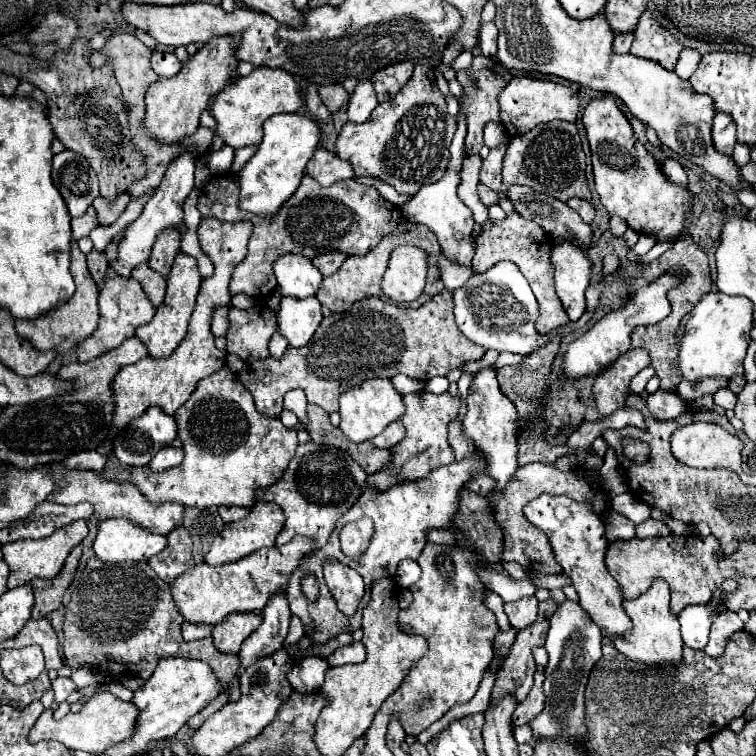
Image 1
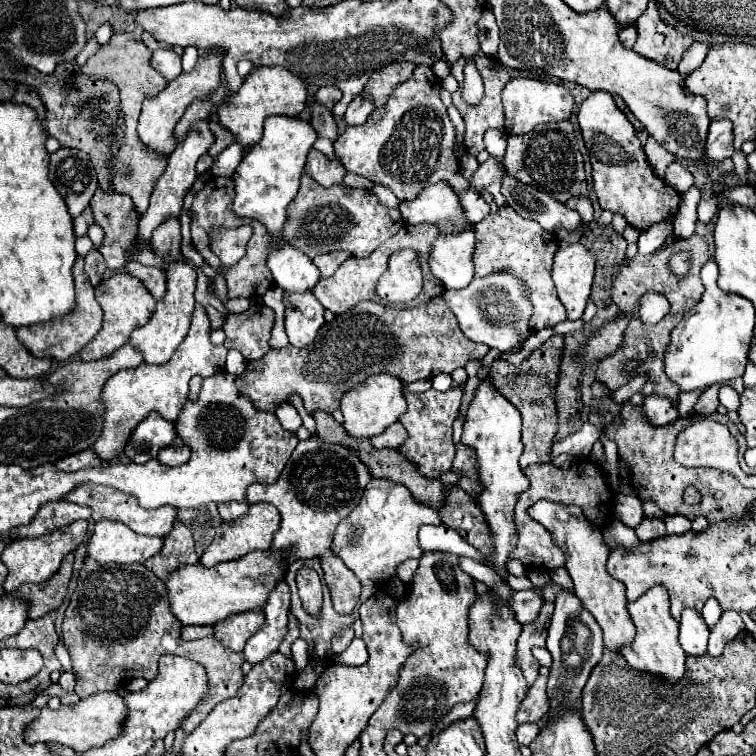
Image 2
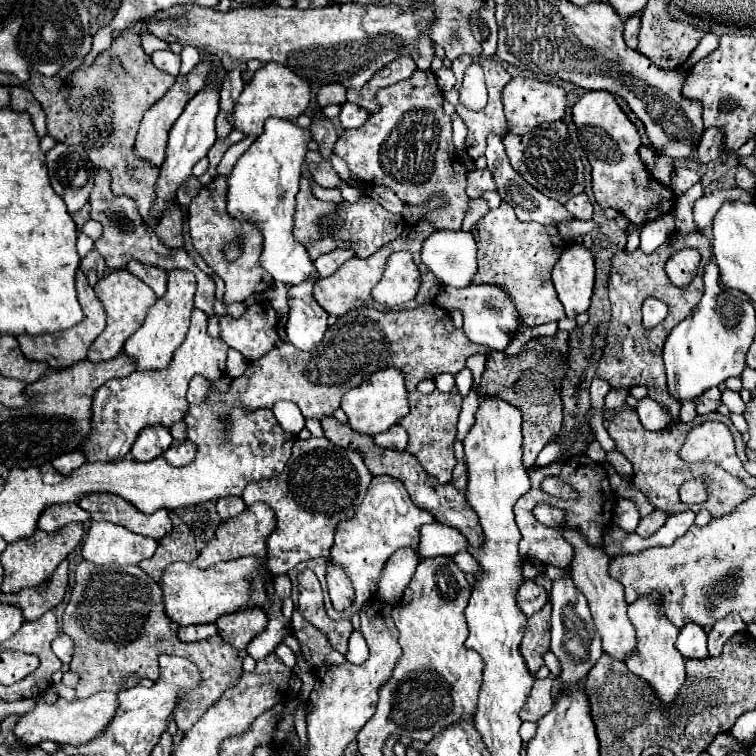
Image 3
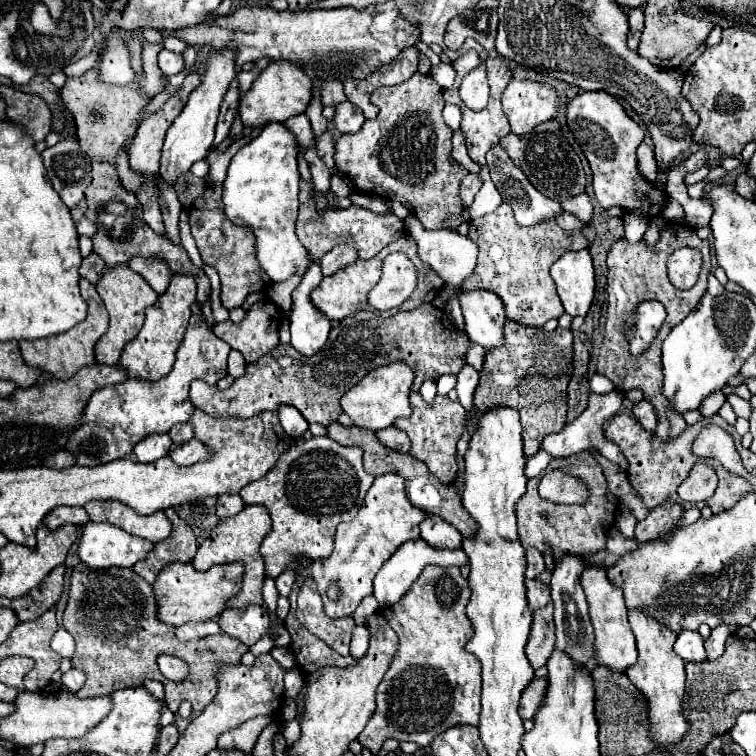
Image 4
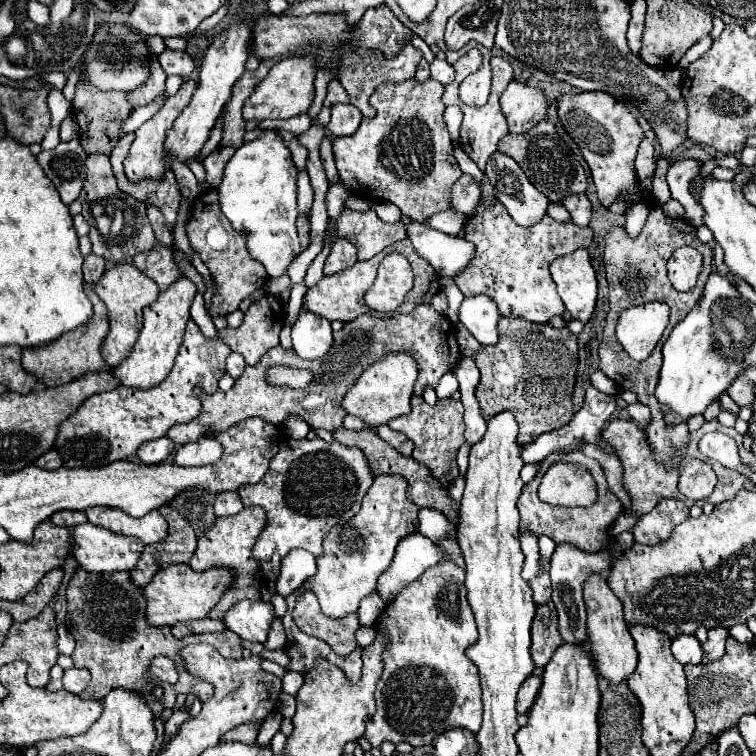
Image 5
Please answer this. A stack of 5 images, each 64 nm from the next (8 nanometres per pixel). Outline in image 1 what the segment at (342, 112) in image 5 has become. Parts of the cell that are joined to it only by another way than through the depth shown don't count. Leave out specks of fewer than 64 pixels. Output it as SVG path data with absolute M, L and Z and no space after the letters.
M364 80L356 86L354 94L350 96L350 104L348 104L348 122L366 122L372 114L372 110L378 106L376 102L376 92L372 88L370 80Z

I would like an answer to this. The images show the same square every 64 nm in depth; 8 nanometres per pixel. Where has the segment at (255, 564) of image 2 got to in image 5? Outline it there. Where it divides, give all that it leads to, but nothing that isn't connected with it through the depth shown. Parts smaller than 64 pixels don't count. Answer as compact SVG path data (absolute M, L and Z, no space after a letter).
M188 564L164 566L156 572L150 584L144 586L146 600L146 620L152 626L172 626L176 622L188 622L206 618L212 606L220 600L224 590L232 584L232 572L226 568L210 568L204 572L194 572Z

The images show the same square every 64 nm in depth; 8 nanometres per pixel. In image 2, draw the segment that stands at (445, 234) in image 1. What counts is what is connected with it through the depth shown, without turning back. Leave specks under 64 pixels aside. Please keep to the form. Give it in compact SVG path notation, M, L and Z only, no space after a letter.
M446 182L424 188L412 202L402 202L400 212L408 224L432 222L442 234L462 232L470 228L458 196Z

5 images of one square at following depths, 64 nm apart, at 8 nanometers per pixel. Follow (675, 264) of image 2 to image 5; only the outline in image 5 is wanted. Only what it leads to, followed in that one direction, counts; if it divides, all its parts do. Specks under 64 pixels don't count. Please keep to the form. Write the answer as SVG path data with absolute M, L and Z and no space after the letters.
M678 248L667 263L668 278L672 286L680 292L690 291L697 282L702 266L702 256L696 248Z

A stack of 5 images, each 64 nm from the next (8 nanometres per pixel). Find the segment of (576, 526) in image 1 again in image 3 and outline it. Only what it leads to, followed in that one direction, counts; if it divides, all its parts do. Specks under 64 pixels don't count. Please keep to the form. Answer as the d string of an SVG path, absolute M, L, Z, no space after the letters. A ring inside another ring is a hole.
M538 504L538 506L534 508L534 516L536 516L542 524L558 526L558 524L562 524L564 512L562 512L562 510L556 510L556 508L550 508L550 506L546 506L546 504ZM566 532L564 536L574 546L574 560L570 564L572 580L584 592L584 596L588 600L594 626L596 626L596 630L600 632L600 638L602 638L602 648L614 660L624 662L636 648L636 632L634 632L632 622L626 616L626 606L628 604L624 600L624 586L608 576L608 562L610 560L608 560L608 556L604 554L602 548L588 546L580 532Z

